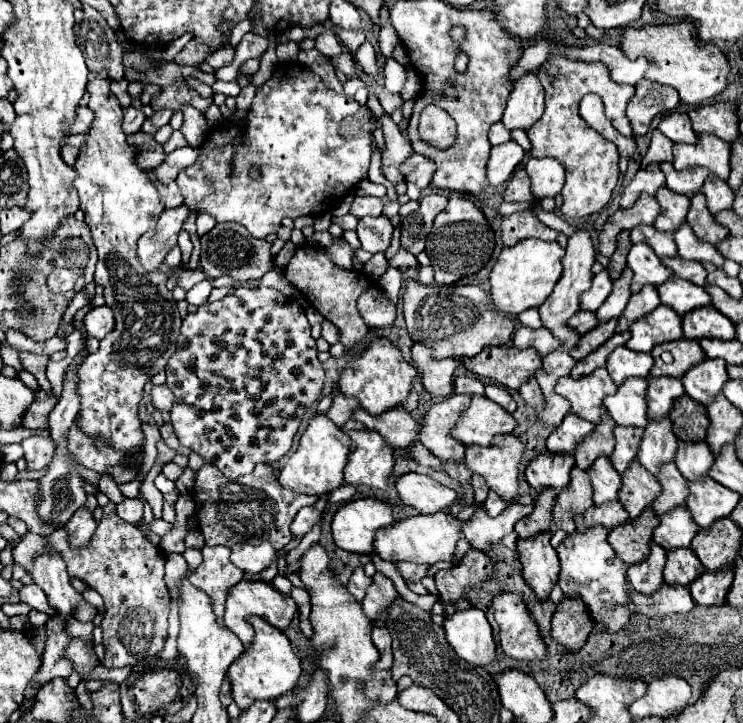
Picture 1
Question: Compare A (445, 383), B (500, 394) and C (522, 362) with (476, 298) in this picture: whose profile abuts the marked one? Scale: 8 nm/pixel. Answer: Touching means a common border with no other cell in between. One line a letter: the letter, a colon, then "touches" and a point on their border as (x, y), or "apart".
A: touches (432, 351)
B: apart
C: touches (483, 348)

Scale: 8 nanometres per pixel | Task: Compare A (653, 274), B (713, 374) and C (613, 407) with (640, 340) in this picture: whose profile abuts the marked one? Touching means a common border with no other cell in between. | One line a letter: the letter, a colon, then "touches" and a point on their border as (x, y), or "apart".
A: apart
B: apart
C: apart

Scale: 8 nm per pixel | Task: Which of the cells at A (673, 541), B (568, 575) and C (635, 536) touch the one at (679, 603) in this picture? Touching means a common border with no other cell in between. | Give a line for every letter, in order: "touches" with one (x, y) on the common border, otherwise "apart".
A: apart
B: touches (630, 600)
C: apart

